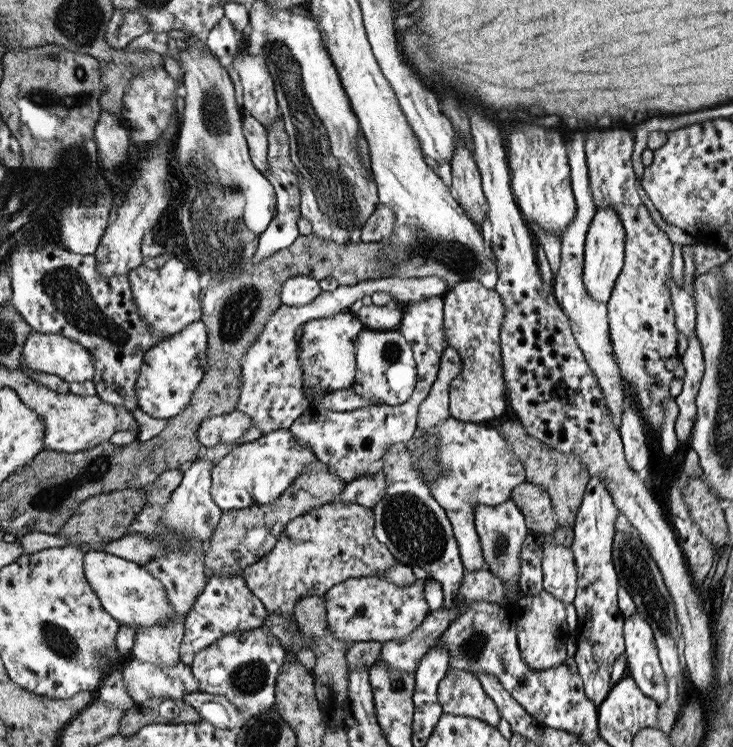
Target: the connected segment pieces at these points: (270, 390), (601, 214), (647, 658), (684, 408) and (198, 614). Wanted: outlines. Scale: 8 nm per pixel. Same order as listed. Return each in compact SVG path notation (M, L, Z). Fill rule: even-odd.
M437 276L431 278L385 278L385 280L367 280L359 282L351 288L339 286L333 292L321 292L313 302L289 308L281 306L277 312L271 314L271 320L267 320L267 326L259 334L259 340L253 344L253 348L243 356L241 360L241 396L237 402L237 410L251 416L253 426L261 428L263 436L273 430L291 428L295 420L301 420L301 416L309 408L309 400L303 392L303 372L297 362L297 334L301 332L303 324L317 318L331 318L335 314L343 314L349 310L349 306L373 292L389 292L399 304L409 304L413 300L431 298L431 296L443 296L451 290L447 280L441 280Z
M611 206L599 208L589 224L587 238L585 238L585 254L583 254L583 266L585 266L583 282L587 292L599 302L607 302L611 298L615 290L615 282L623 274L623 266L627 264L625 244L627 244L627 232L623 230L623 220L619 218L617 210Z
M639 616L623 620L623 642L627 658L627 676L639 684L639 690L647 698L663 704L667 700L667 682L661 670L661 662L655 654L655 642L651 628Z
M693 332L693 338L689 340L689 346L685 350L685 354L679 358L685 370L683 376L683 390L681 394L675 398L677 406L679 406L679 416L675 422L675 434L679 444L691 434L693 426L695 426L695 418L697 418L697 406L695 406L695 396L699 392L701 386L701 378L705 374L705 362L703 362L703 348Z
M215 574L207 580L207 586L199 594L199 598L195 600L195 604L187 616L187 624L183 628L185 634L183 634L183 640L179 646L179 658L183 664L191 664L199 650L211 646L225 634L231 634L237 630L261 628L265 624L265 620L267 620L267 608L263 606L263 602L259 598L255 598L251 594L251 590L247 588L241 574L239 576L237 574Z

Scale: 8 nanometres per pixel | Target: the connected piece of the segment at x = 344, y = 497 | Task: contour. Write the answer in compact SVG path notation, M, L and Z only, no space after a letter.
M383 472L375 474L373 478L371 476L359 478L359 480L353 480L351 484L345 484L343 492L335 498L335 502L357 504L357 506L365 506L365 508L373 510L373 506L383 498L385 486L387 484L385 484Z

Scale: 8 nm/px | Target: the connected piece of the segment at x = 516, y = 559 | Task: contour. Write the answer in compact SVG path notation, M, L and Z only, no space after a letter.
M511 498L499 506L479 506L475 510L475 530L479 532L479 538L483 544L485 568L503 580L503 584L507 588L507 596L513 598L515 586L517 586L519 574L521 574L521 546L531 532L527 528L523 510L519 510L519 506Z

